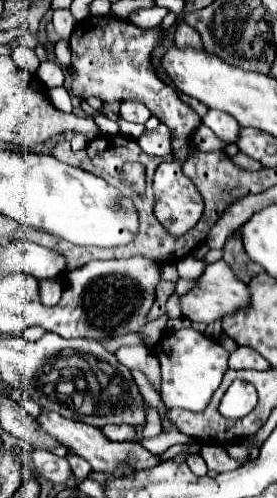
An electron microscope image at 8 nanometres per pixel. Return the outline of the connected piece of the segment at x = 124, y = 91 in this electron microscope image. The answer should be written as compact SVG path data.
M89 16L77 22L69 40L73 50L71 68L75 72L71 92L79 98L97 96L105 104L121 100L137 100L145 104L153 116L173 130L173 152L185 154L185 150L193 150L189 146L189 134L193 132L193 126L201 124L201 118L193 108L179 100L179 92L173 86L157 78L153 66L149 64L149 56L159 38L159 28L141 30L135 24L115 16Z

